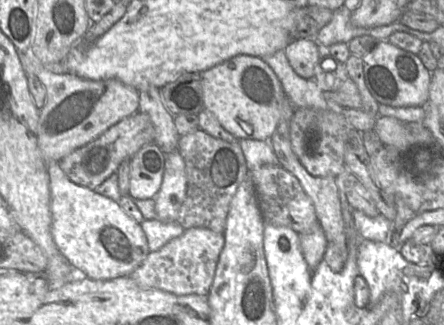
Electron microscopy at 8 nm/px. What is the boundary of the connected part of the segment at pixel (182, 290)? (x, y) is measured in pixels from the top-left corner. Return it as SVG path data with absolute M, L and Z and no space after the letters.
M207 228L185 230L180 236L170 240L159 250L149 253L129 277L138 286L146 289L161 290L174 295L197 294L207 296L223 245L222 233Z

